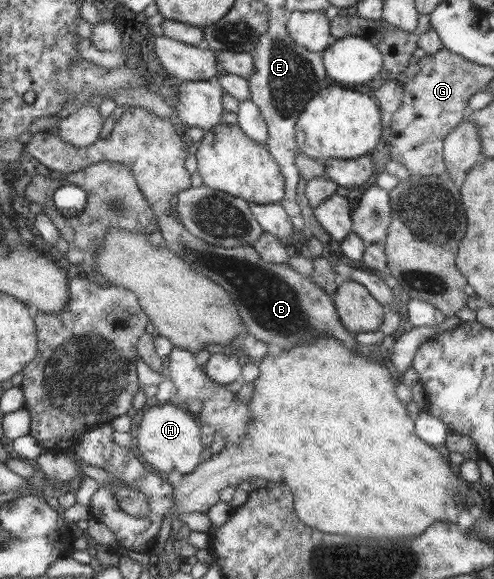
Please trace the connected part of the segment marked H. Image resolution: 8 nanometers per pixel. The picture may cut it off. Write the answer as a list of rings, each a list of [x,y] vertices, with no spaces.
[[[170,403],[155,405],[142,412],[140,423],[137,427],[135,437],[135,449],[154,469],[164,473],[190,473],[194,467],[198,466],[198,459],[202,453],[200,445],[200,431],[196,421],[178,409],[178,405]]]

